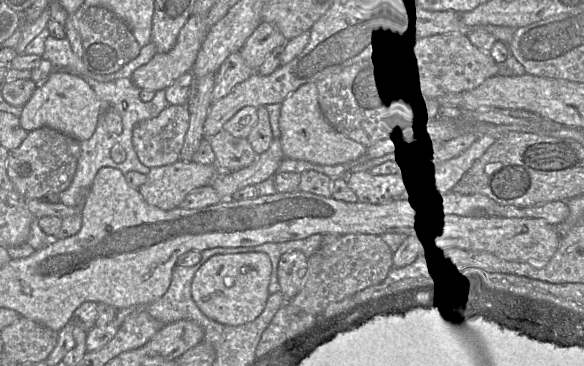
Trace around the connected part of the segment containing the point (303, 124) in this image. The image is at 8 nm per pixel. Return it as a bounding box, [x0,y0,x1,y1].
[281,83,367,165]

